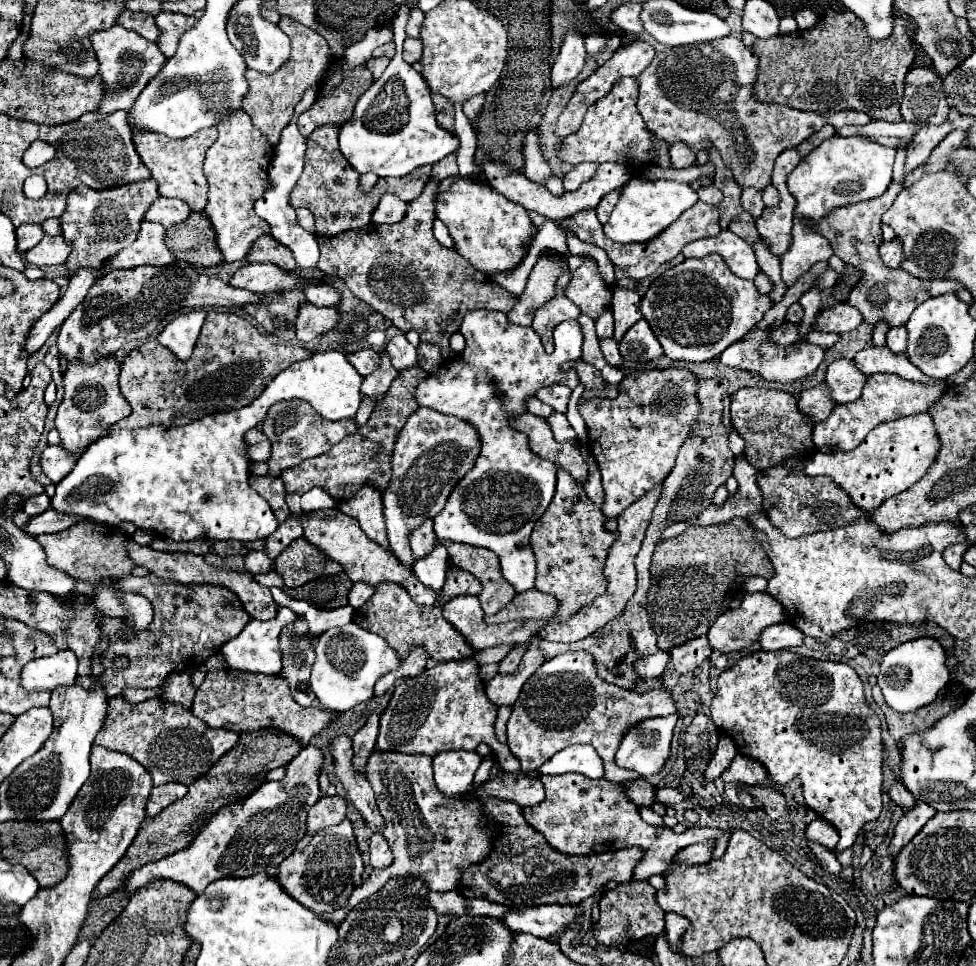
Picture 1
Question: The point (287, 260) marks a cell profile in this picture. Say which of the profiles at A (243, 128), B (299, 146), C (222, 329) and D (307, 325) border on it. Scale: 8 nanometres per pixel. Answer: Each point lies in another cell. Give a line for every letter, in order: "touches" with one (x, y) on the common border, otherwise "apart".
A: touches (255, 242)
B: touches (285, 246)
C: apart
D: apart

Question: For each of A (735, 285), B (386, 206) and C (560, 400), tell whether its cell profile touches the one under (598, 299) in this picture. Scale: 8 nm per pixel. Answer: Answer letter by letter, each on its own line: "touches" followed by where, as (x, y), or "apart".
A: apart
B: apart
C: apart

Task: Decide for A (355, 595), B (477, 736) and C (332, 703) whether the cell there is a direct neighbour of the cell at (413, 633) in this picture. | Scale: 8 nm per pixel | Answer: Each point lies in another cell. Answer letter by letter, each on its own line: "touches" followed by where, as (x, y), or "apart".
A: touches (367, 599)
B: touches (455, 660)
C: touches (379, 635)

